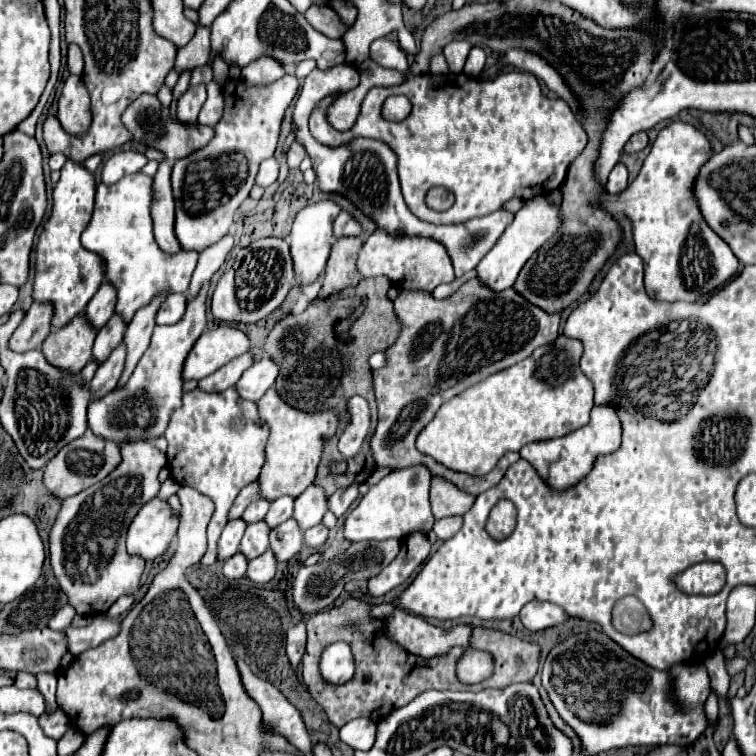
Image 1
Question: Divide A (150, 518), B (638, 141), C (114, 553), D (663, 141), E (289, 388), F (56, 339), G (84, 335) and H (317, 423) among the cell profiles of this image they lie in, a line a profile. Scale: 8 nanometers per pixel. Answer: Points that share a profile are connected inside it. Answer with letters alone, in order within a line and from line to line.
A
B
C
D
E
F G
H

